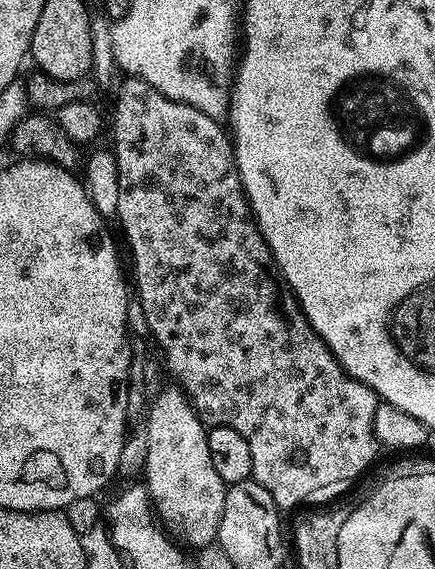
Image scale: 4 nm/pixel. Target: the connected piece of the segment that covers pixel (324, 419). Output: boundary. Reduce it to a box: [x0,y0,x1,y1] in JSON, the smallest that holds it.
[110,75,378,510]

